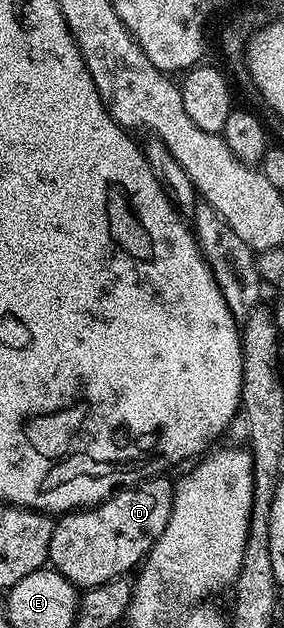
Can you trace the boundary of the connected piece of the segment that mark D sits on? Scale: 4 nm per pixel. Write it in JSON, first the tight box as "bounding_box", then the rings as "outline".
{"bounding_box":[48,476,175,590],"outline":[[[154,476],[114,491],[110,499],[99,504],[64,513],[53,526],[48,563],[79,590],[98,588],[132,573],[171,518],[175,484],[165,479],[169,478]]]}

